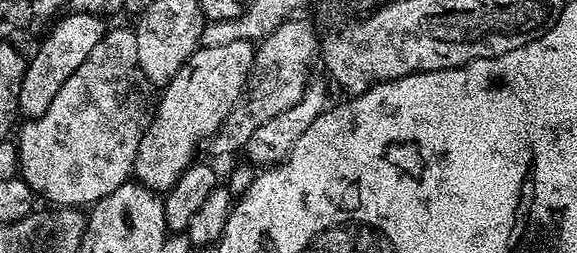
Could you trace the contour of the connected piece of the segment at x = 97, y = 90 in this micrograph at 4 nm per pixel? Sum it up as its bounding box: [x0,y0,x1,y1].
[16,45,147,208]

